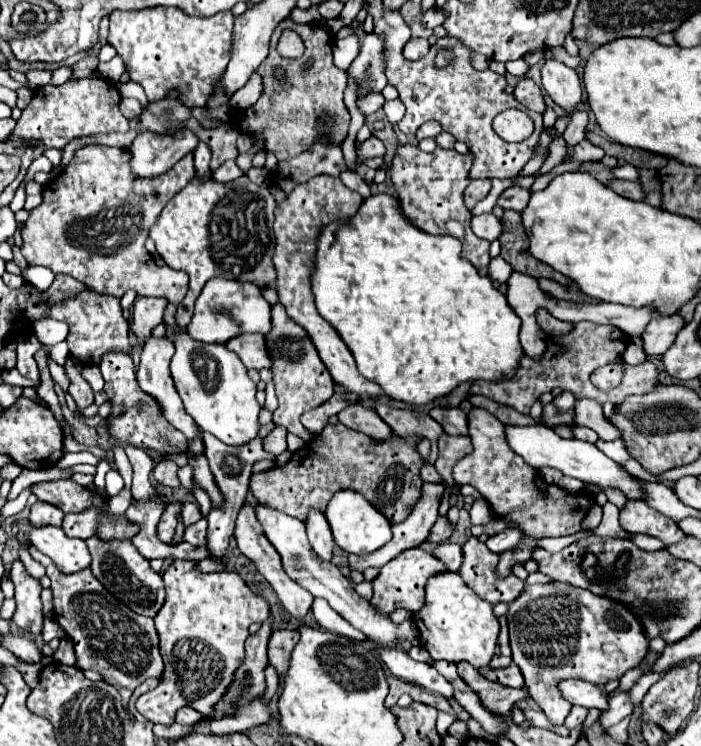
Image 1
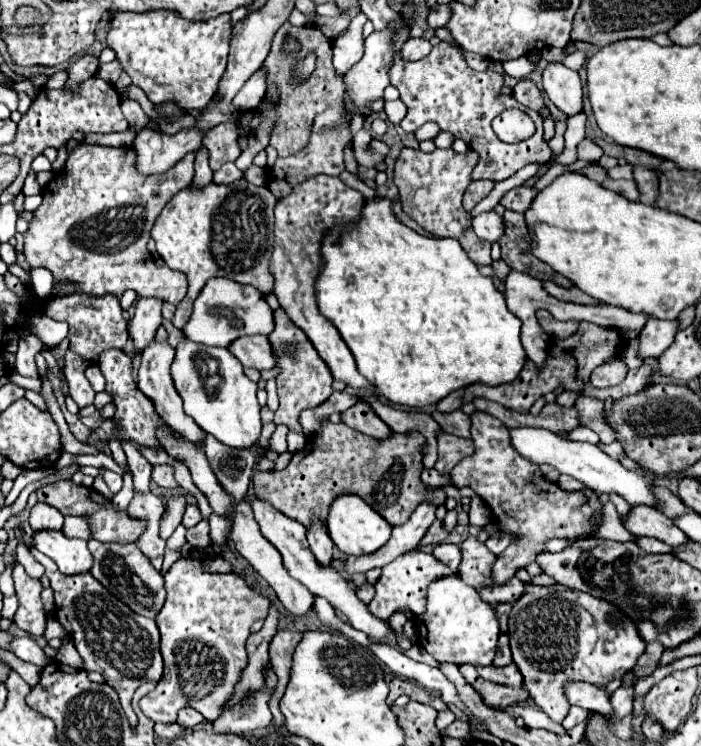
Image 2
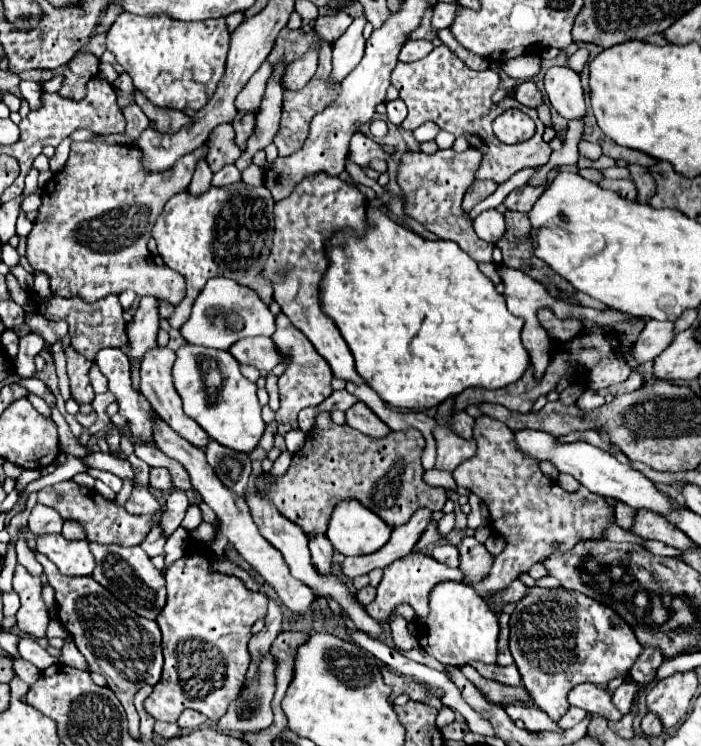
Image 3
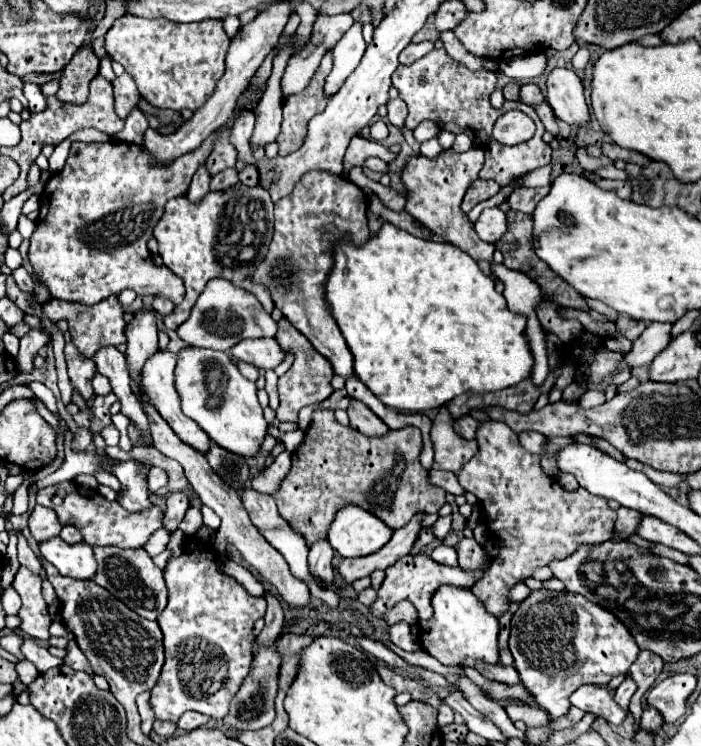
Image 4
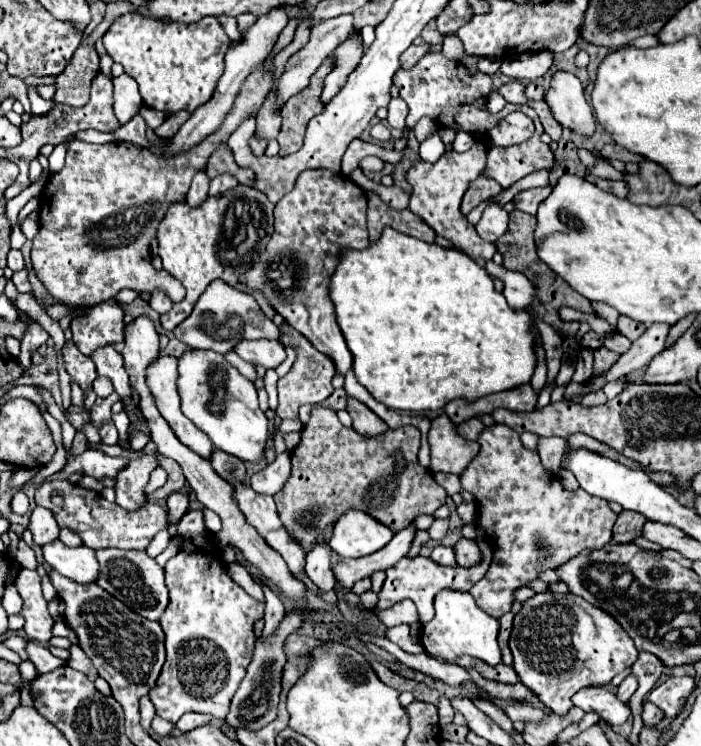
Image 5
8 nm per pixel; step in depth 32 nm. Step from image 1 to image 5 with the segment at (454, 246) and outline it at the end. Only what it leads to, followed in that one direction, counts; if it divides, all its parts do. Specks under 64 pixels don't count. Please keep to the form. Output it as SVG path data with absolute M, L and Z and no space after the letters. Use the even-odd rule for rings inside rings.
M384 228L380 238L372 242L364 250L352 250L344 248L338 256L338 266L330 278L330 300L334 304L338 326L342 328L342 334L346 338L348 350L354 356L354 374L358 382L368 388L376 400L380 400L384 406L394 410L410 410L410 412L422 412L422 410L442 410L446 402L464 396L466 400L476 400L480 396L502 392L506 388L520 386L528 382L534 374L536 366L536 354L534 354L534 340L530 334L530 316L526 312L510 310L506 304L506 298L494 290L492 278L486 274L484 268L480 268L468 254L456 250L456 248L442 248L438 244L428 244L424 240L416 240L412 236L404 236L402 232L396 232L394 228Z

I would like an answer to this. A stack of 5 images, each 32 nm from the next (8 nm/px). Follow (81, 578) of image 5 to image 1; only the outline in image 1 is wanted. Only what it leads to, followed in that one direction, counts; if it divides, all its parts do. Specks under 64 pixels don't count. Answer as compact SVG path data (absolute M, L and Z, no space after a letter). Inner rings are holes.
M30 526L28 540L42 554L52 558L52 562L64 574L78 572L90 564L90 552L86 548L86 542L80 538L68 538L64 530L58 526L44 526L44 528Z

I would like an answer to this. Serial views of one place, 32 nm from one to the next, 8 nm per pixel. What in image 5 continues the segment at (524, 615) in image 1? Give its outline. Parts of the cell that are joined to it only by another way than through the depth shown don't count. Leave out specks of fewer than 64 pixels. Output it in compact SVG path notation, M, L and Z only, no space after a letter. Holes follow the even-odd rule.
M550 590L528 598L514 616L510 650L520 682L558 716L572 708L570 698L574 692L584 686L610 684L616 674L628 670L638 658L632 638L608 612L580 600L576 594L556 594Z

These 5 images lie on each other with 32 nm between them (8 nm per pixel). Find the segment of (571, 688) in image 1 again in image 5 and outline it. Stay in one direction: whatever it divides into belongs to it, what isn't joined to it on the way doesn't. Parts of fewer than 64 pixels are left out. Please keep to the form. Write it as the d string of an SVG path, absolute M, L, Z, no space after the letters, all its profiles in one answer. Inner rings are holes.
M588 686L572 696L572 704L584 712L596 712L612 726L620 726L630 718L630 708L622 704L614 692L604 686Z

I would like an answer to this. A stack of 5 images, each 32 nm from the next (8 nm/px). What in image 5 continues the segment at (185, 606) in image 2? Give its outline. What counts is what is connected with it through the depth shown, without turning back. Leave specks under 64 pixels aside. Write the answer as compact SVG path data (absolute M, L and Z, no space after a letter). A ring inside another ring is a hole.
M188 510L184 518L177 525L177 533L181 537L178 556L170 558L164 566L166 572L166 586L170 590L170 602L164 614L160 616L160 626L166 634L166 664L156 680L156 686L150 690L150 700L156 708L156 714L172 724L180 720L186 712L200 712L210 714L218 720L224 720L230 708L230 700L244 678L244 672L252 660L252 648L256 644L254 636L254 622L264 616L264 602L252 598L244 592L224 570L224 562L218 558L218 546L212 538L206 538L200 533L209 535L204 526L200 510Z

